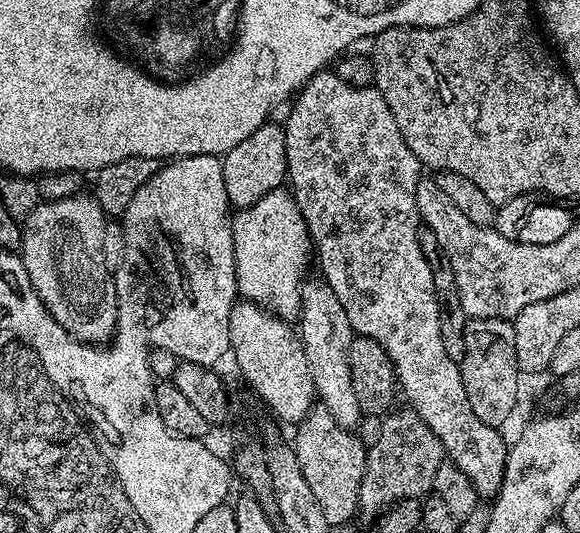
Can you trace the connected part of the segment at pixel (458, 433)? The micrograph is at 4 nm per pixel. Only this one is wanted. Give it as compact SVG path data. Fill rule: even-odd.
M326 69L305 83L305 86L298 92L292 102L292 109L283 123L285 131L285 169L287 172L287 183L291 188L293 200L297 203L297 208L301 210L301 215L305 218L305 224L309 226L309 234L312 237L315 251L321 257L321 271L323 281L335 293L339 305L343 305L343 313L347 313L347 321L351 321L351 329L357 335L366 335L372 339L378 339L385 347L386 353L391 357L393 368L397 371L397 381L403 395L409 398L408 406L426 422L439 437L439 441L445 446L445 454L448 462L453 463L463 473L467 473L467 481L475 485L478 496L482 500L492 500L501 492L501 482L505 473L505 457L507 454L507 439L500 434L498 428L487 425L475 417L475 409L471 409L471 401L467 401L467 389L463 389L463 377L459 364L450 357L447 349L443 345L443 333L441 332L441 302L437 299L437 290L433 280L433 270L423 257L423 249L419 249L419 237L417 228L419 226L419 216L417 213L417 202L415 201L415 189L417 182L423 178L423 168L421 162L407 149L407 141L403 141L402 133L398 125L395 124L394 114L391 113L390 106L387 105L383 97L375 87L351 86L336 72Z

